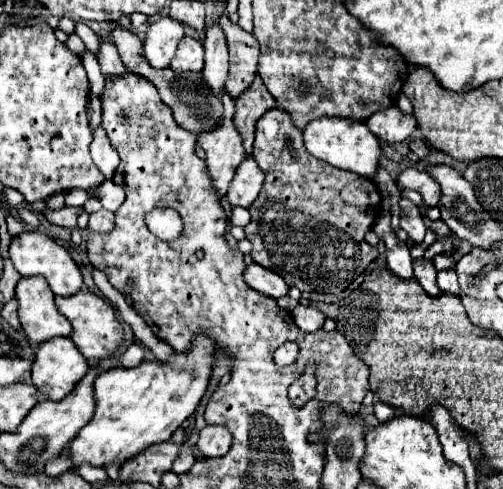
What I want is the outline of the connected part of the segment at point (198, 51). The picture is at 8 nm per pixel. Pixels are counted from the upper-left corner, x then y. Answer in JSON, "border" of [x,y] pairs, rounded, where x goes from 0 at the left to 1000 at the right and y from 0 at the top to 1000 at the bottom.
{"border":[[[366,76],[350,100],[338,141],[350,149],[398,149],[406,137],[406,96],[386,76]]]}

